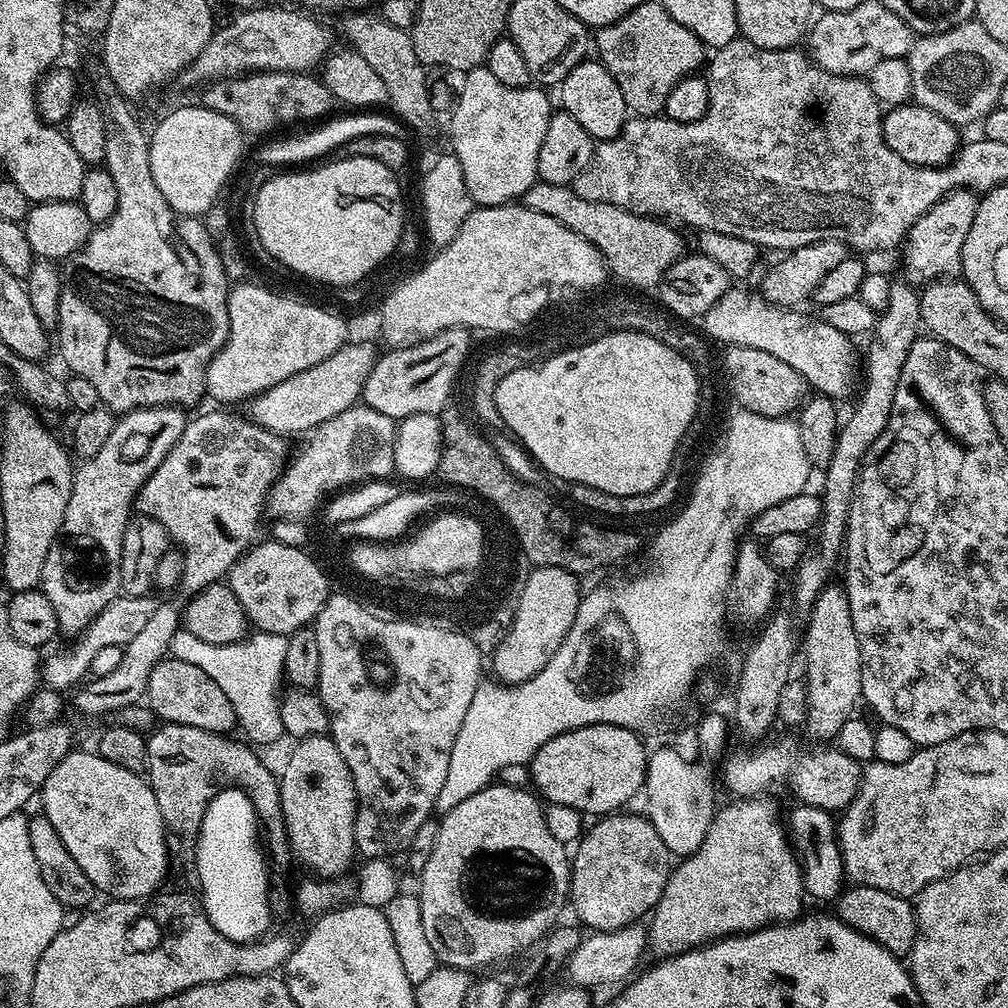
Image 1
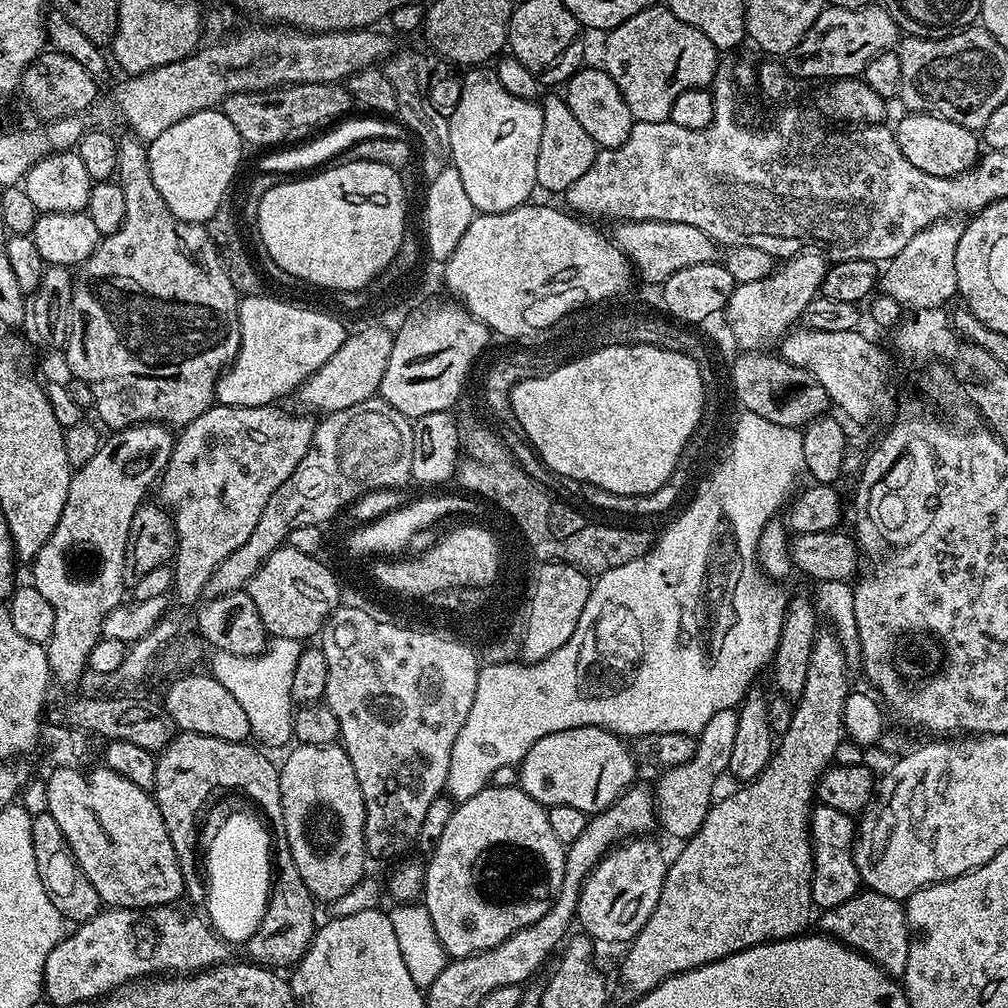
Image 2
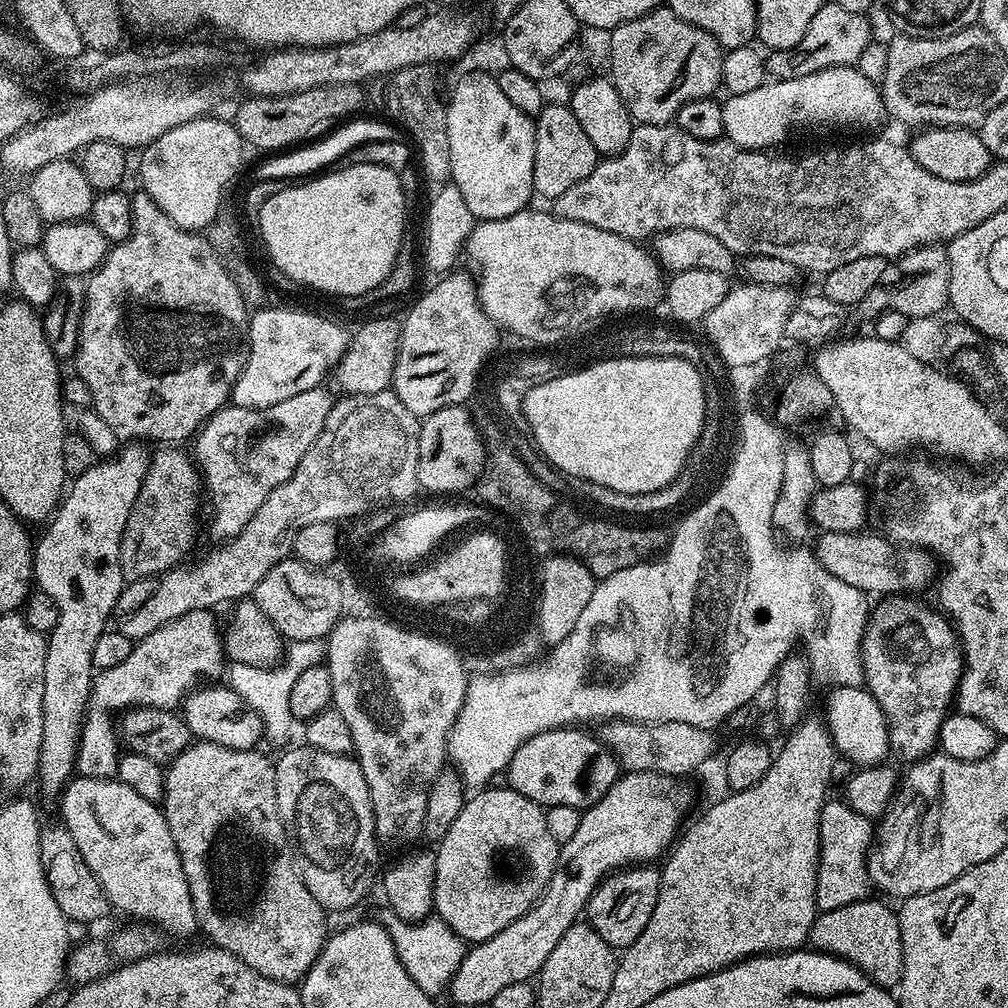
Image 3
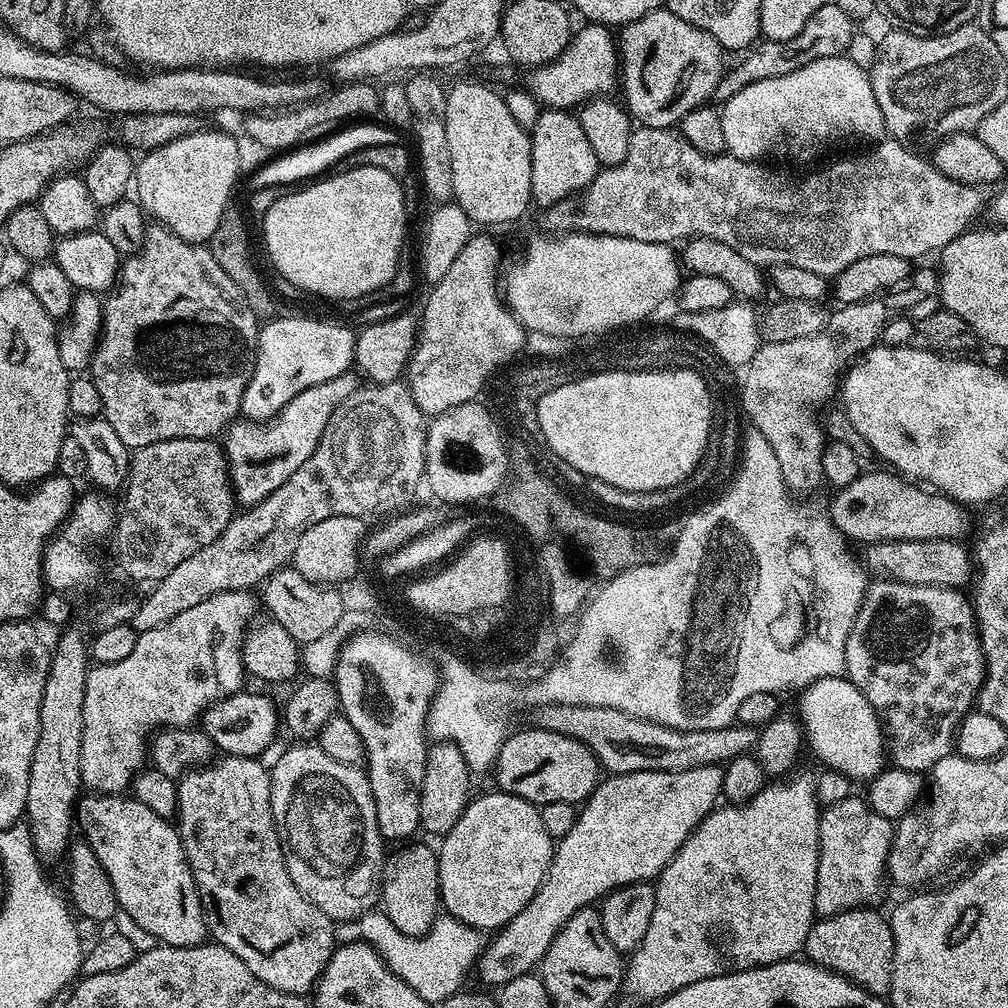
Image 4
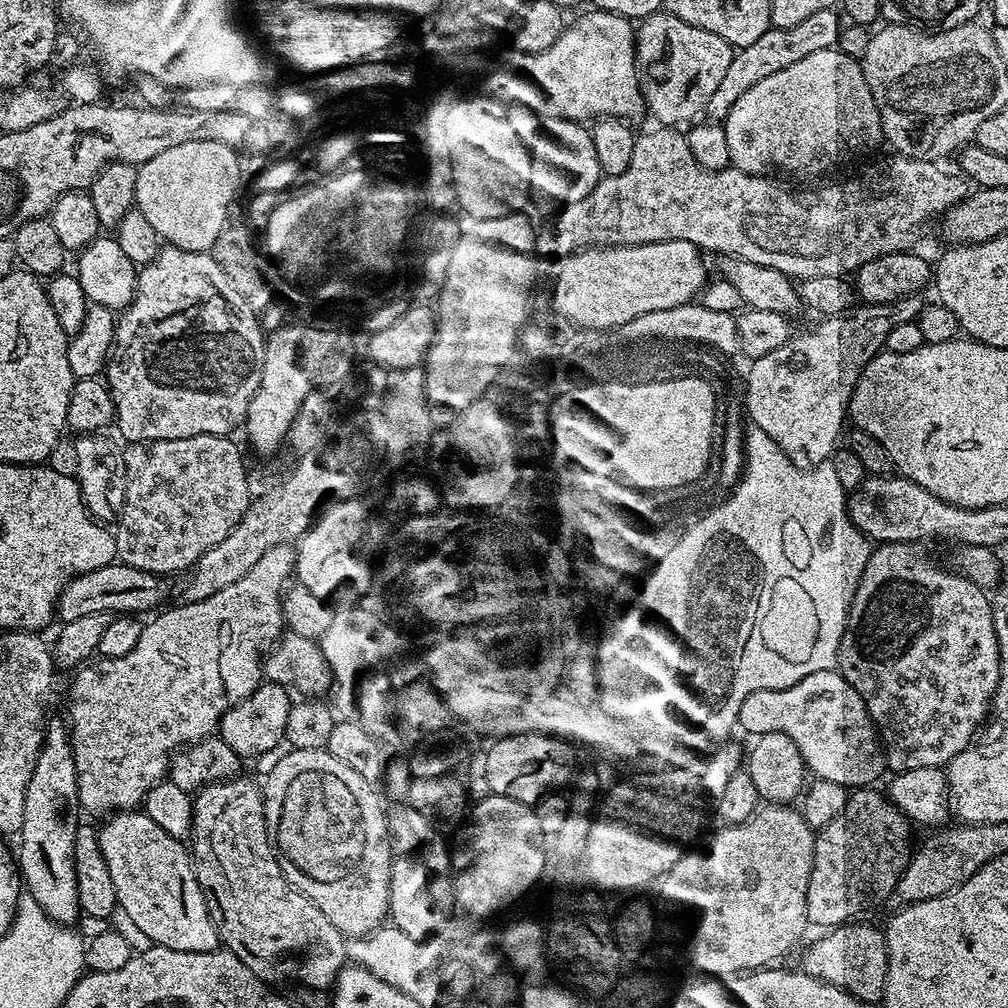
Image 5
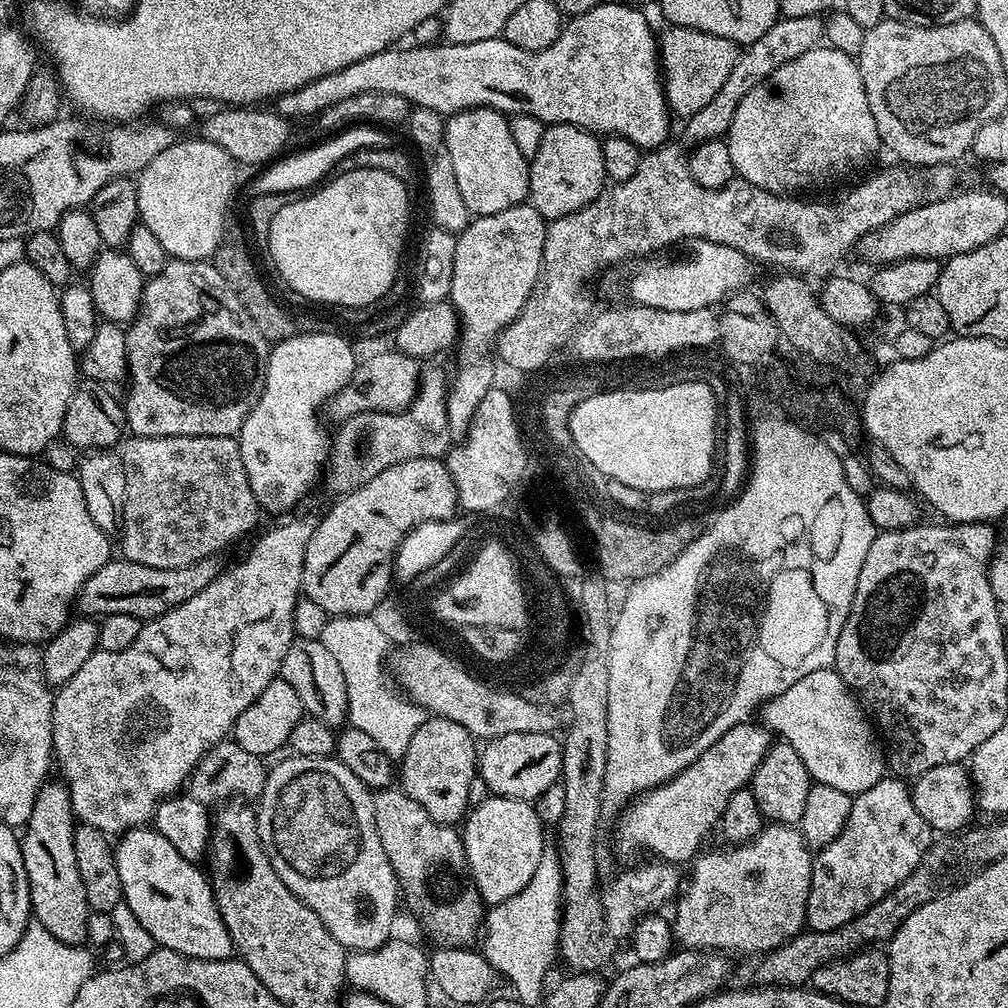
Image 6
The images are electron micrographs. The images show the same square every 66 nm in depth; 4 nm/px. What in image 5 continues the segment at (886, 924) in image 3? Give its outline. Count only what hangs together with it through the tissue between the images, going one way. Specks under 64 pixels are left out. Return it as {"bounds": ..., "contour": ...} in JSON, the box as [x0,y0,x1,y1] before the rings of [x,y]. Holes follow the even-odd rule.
{"bounds":[802,922,888,1006],"contour":[[[849,922],[839,924],[837,928],[829,928],[819,933],[820,937],[809,946],[804,954],[802,970],[810,974],[810,978],[818,978],[830,986],[838,986],[838,990],[846,990],[854,998],[876,1006],[883,1001],[886,990],[886,970],[888,969],[888,942],[883,931],[880,932],[872,924]]]}

